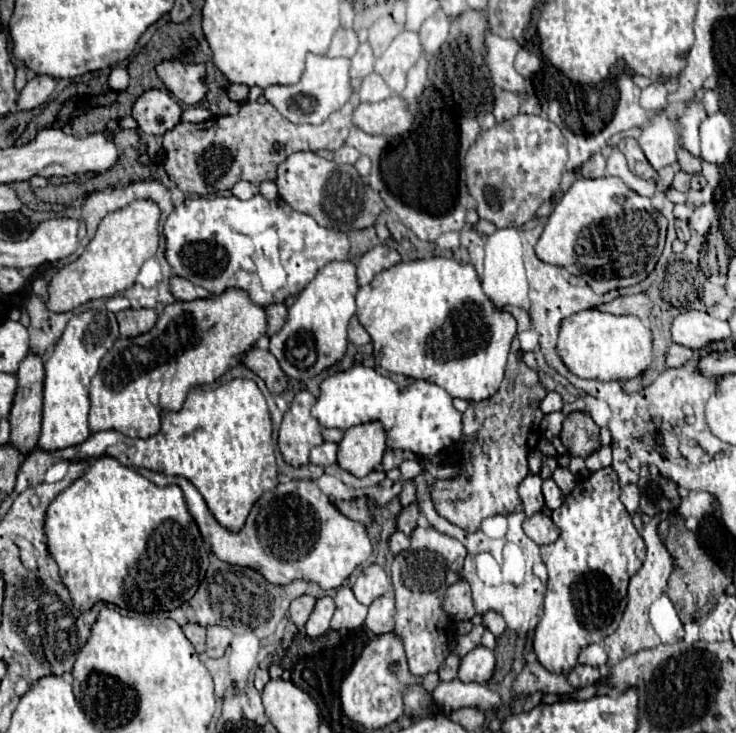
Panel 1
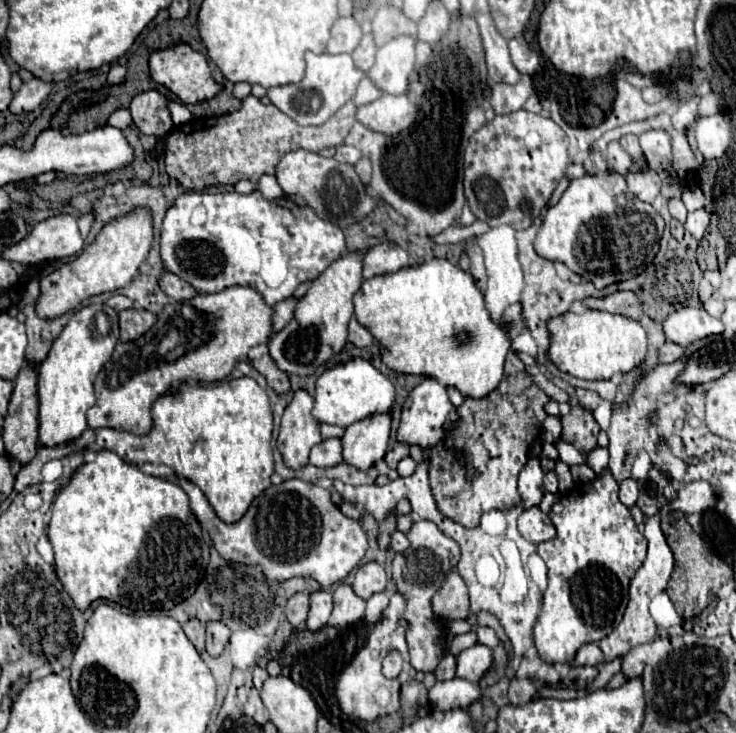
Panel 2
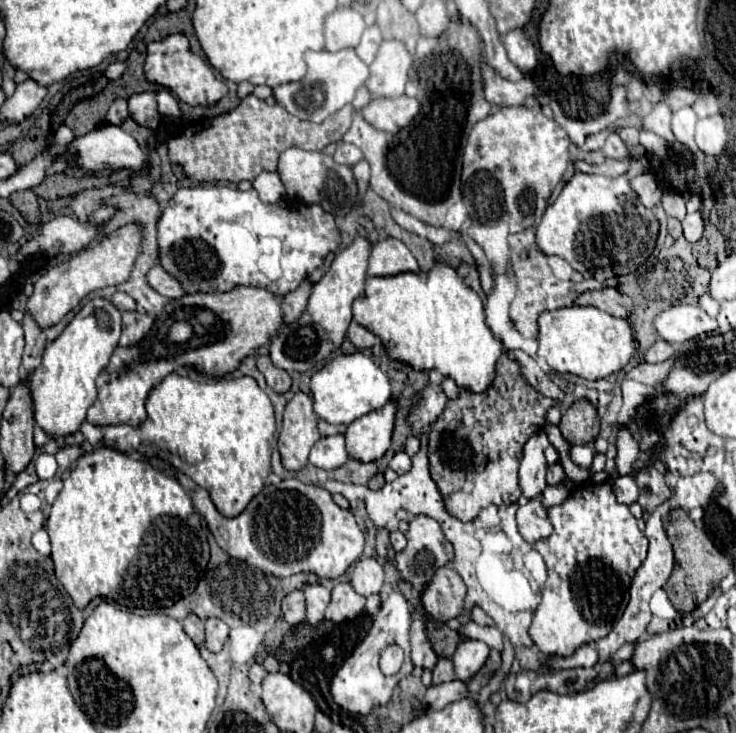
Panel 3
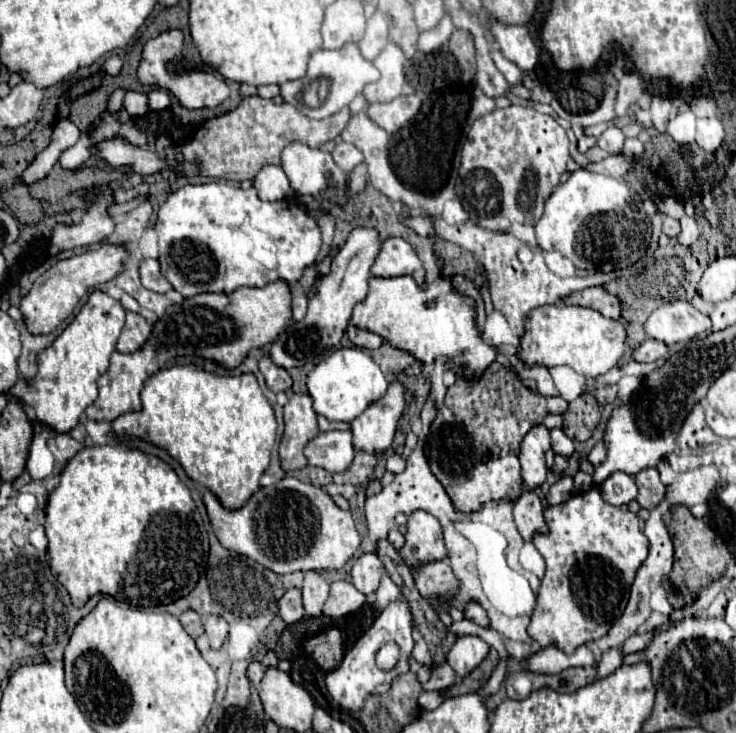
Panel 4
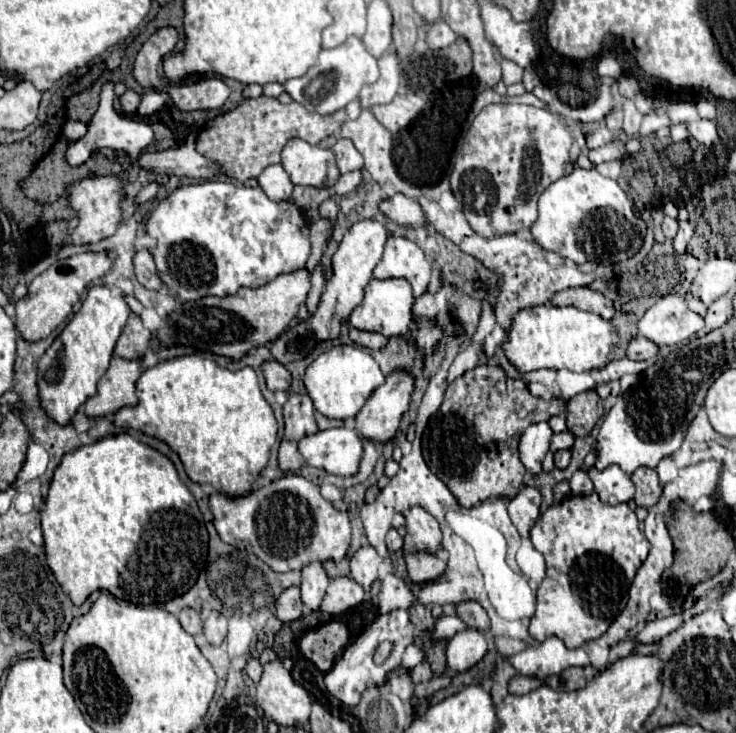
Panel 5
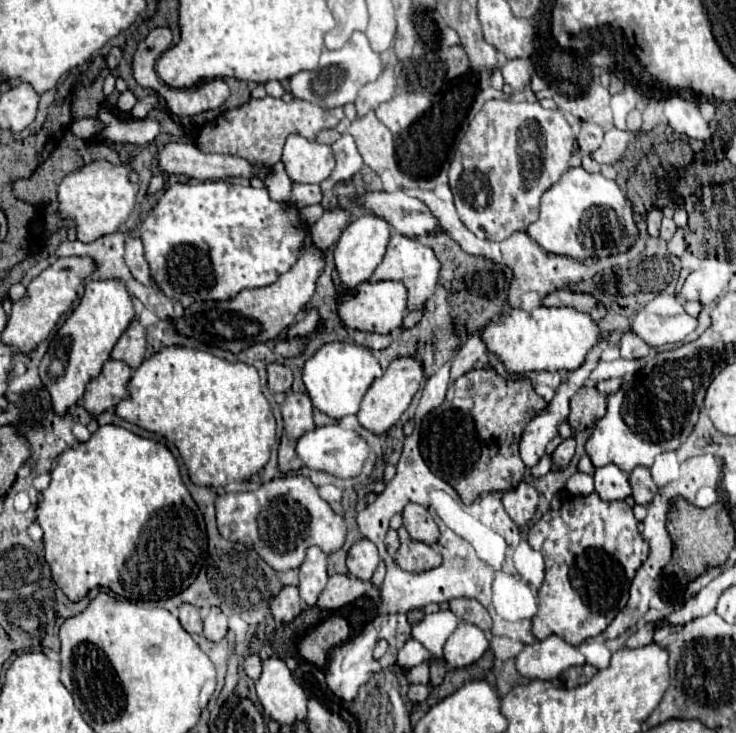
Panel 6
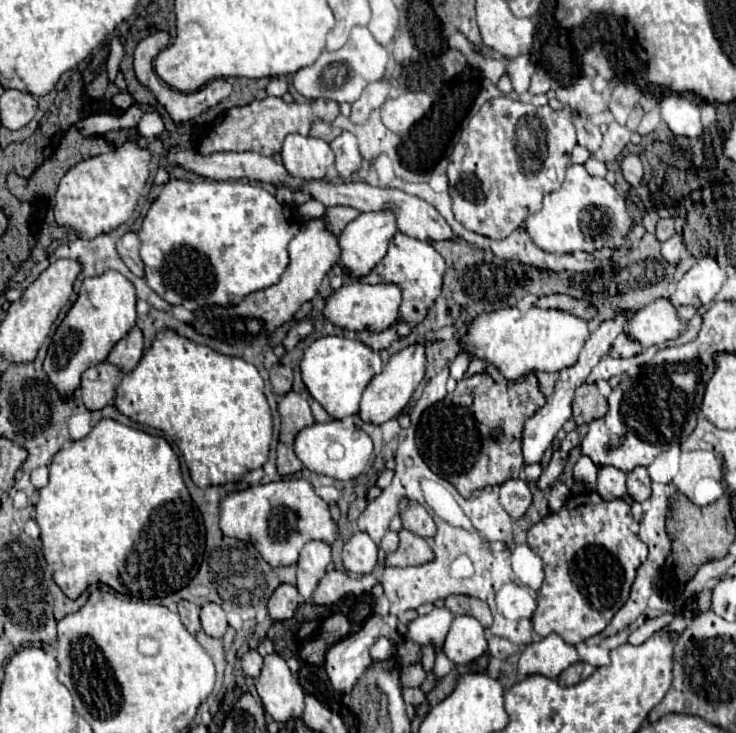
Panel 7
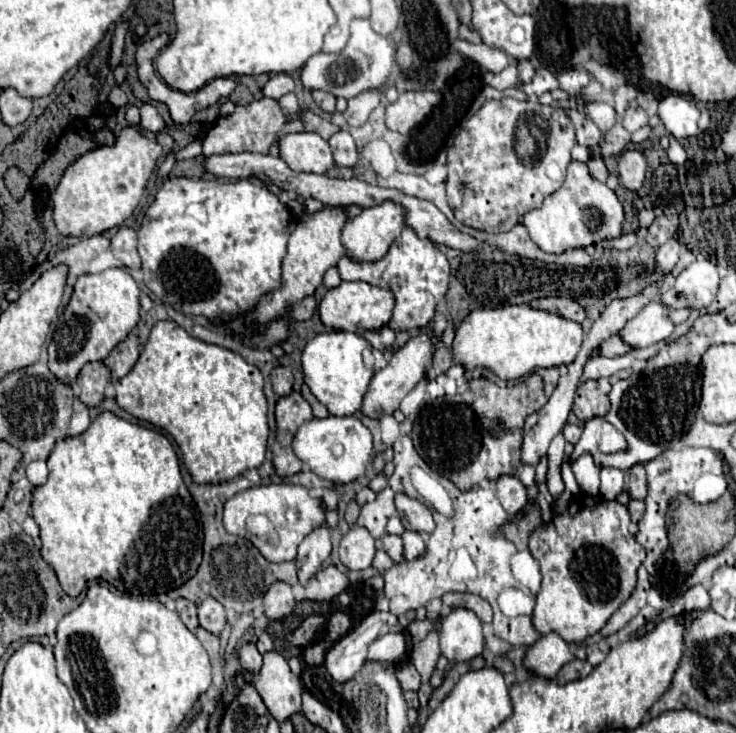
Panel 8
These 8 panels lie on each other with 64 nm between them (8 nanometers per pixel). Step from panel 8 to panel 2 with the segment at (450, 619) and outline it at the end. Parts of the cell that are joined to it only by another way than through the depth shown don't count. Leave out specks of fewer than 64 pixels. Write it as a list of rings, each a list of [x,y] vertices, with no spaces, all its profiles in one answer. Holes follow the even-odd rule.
[[[474,644],[472,648],[458,654],[456,676],[470,682],[480,682],[482,676],[490,670],[492,662],[494,662],[492,650],[484,644]]]

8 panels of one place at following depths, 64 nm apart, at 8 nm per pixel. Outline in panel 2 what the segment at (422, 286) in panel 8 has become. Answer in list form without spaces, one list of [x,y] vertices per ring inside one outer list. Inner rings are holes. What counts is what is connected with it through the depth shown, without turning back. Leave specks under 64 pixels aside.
[[[382,242],[374,248],[370,248],[364,254],[364,268],[362,268],[362,278],[368,280],[376,274],[386,274],[386,272],[396,272],[404,266],[410,266],[410,256],[406,250],[392,242]]]

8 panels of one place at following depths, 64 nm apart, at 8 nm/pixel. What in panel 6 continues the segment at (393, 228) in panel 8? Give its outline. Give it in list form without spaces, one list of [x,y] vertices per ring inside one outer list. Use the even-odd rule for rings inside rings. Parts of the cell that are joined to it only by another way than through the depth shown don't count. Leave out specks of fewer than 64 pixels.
[[[374,214],[370,216],[360,216],[356,222],[348,224],[346,230],[342,232],[336,250],[334,250],[334,262],[338,270],[340,284],[336,288],[336,298],[340,300],[344,294],[356,294],[356,288],[362,282],[368,282],[376,266],[382,262],[386,244],[390,240],[390,224],[384,218],[378,218]]]

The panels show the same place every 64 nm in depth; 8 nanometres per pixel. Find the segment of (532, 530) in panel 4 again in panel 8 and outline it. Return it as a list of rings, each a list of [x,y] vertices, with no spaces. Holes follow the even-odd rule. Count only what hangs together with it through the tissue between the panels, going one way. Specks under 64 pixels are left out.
[[[504,476],[496,480],[496,496],[508,516],[516,516],[528,502],[526,486],[516,476]]]

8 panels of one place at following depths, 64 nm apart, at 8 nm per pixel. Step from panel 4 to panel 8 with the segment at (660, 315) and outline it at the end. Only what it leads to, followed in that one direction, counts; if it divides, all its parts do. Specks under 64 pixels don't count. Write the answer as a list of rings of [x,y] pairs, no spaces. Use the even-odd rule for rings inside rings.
[[[656,298],[646,304],[640,314],[636,314],[636,318],[626,322],[620,336],[632,348],[646,348],[670,338],[672,332],[674,322],[668,316],[668,308]]]

